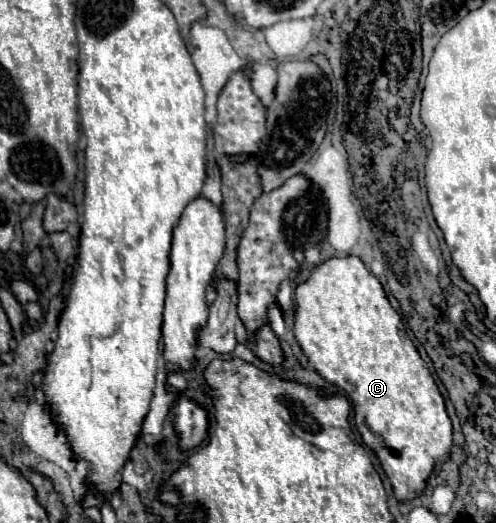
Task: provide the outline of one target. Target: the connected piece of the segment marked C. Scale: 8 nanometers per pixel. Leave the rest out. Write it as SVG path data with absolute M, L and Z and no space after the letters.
M333 256L315 266L305 282L297 284L293 314L293 332L301 350L325 380L345 390L353 400L355 426L363 436L363 442L377 454L393 484L397 500L407 500L421 494L435 464L447 460L453 430L445 412L443 396L413 342L405 338L407 334L403 330L401 316L391 308L381 282L365 268L359 256Z

